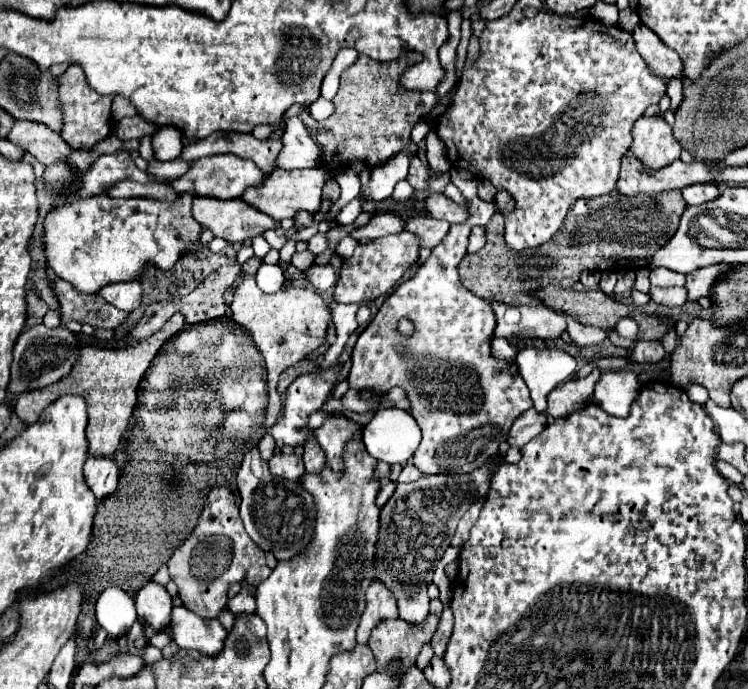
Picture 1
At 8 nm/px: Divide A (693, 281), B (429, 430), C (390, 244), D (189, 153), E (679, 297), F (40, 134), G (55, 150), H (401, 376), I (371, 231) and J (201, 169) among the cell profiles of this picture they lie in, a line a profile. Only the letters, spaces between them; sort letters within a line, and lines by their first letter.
A
B H
C
D
E
F G
I
J

